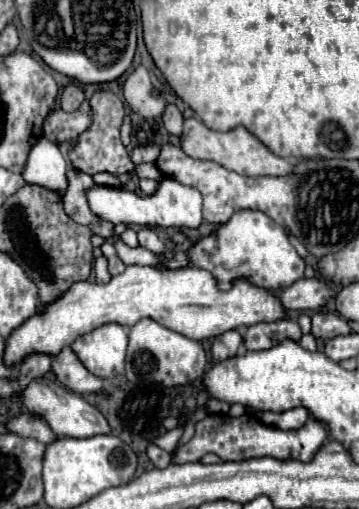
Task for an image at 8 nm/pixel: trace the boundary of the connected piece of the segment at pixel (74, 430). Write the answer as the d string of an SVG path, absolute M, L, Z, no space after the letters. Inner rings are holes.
M36 379L36 381L32 381L28 385L28 389L20 395L20 399L24 401L24 405L32 413L40 415L58 437L76 437L76 439L82 439L82 437L94 437L94 435L110 433L108 421L102 417L102 413L96 407L92 407L80 395L64 389L62 385L58 385L54 381L48 381L48 379Z

